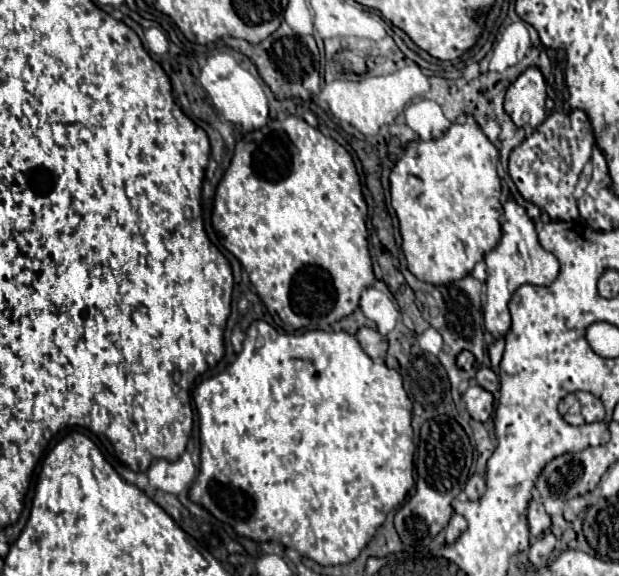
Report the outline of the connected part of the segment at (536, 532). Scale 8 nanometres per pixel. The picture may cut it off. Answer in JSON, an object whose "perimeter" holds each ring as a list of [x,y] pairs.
{"perimeter":[[[531,502],[529,504],[527,518],[529,518],[529,530],[531,530],[533,536],[541,536],[543,532],[547,532],[551,528],[551,518],[545,512],[541,502]]]}

